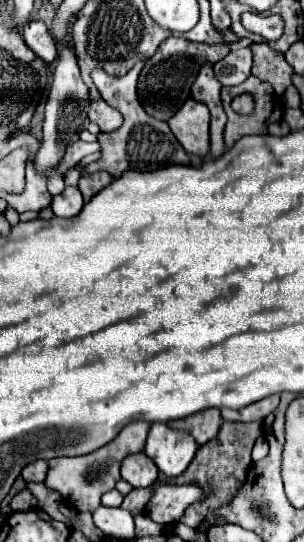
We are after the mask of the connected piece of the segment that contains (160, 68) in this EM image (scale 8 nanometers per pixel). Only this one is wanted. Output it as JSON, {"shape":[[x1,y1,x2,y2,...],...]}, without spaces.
{"shape":[[219,29,219,33,221,33,221,43,215,43,215,45,191,43,181,37,169,37,159,45,155,55,147,59,139,75,139,101,149,115,161,121,167,121,169,117,173,117,173,113,189,99,191,85,195,83,199,69,203,65,213,65,215,61,219,61,223,55,229,53,229,43,235,43,241,39,241,37,235,37,231,29,223,29,223,31]]}

